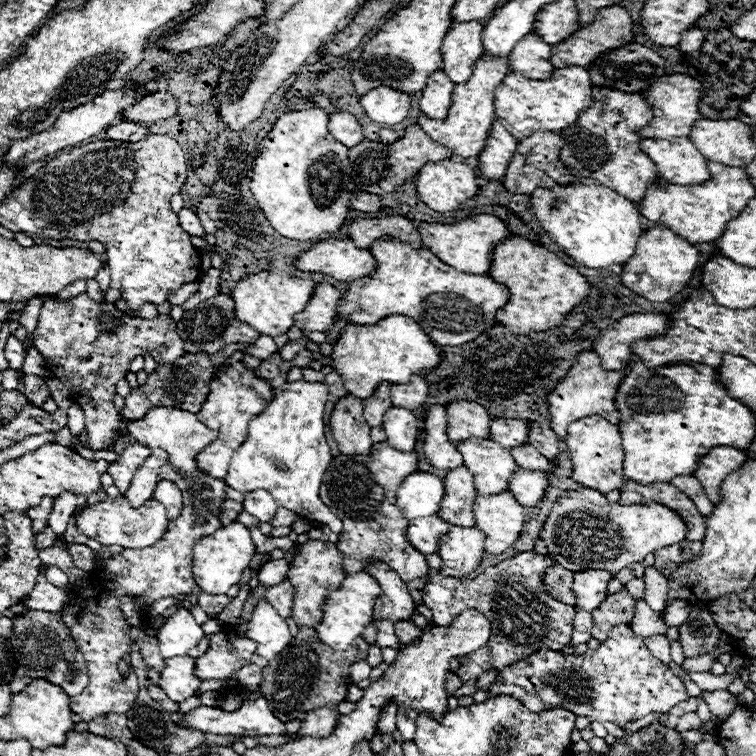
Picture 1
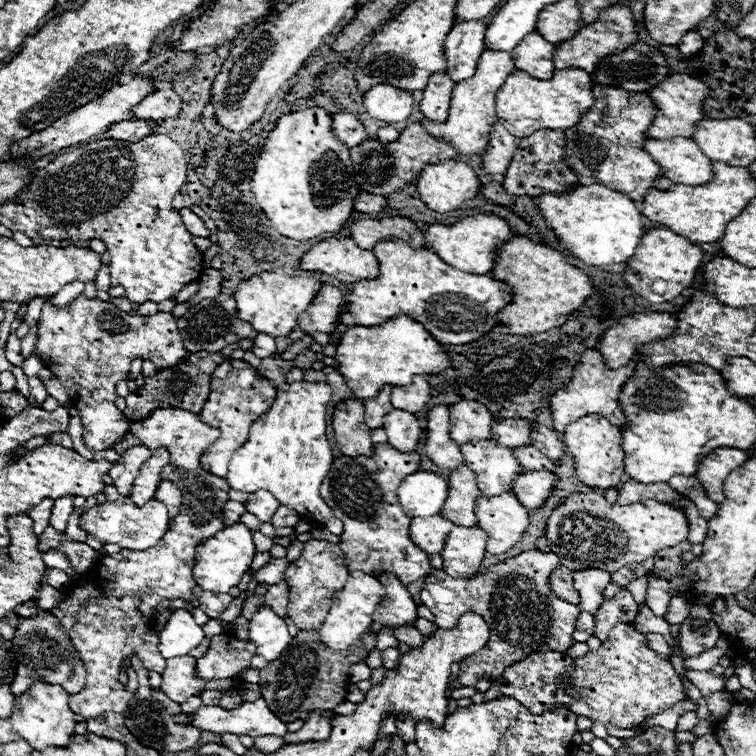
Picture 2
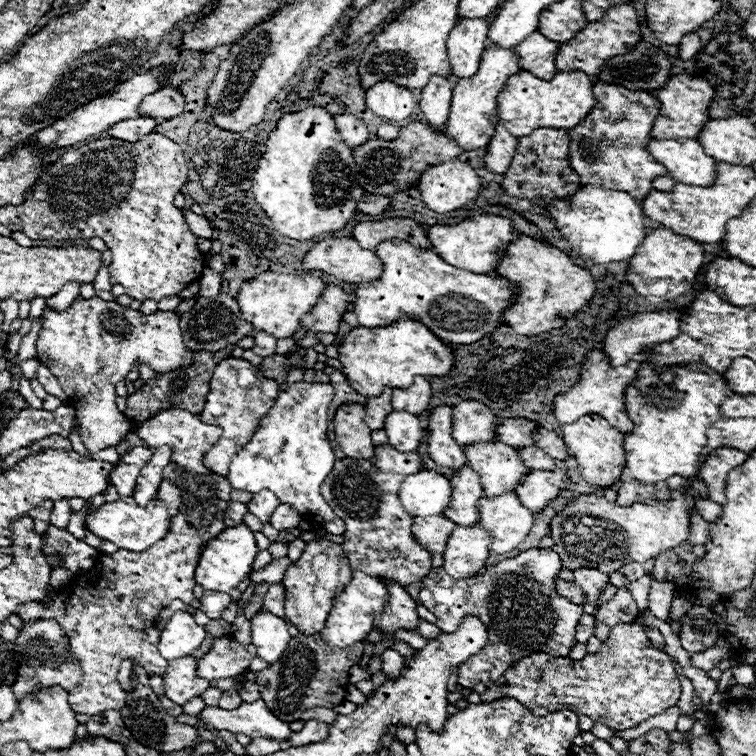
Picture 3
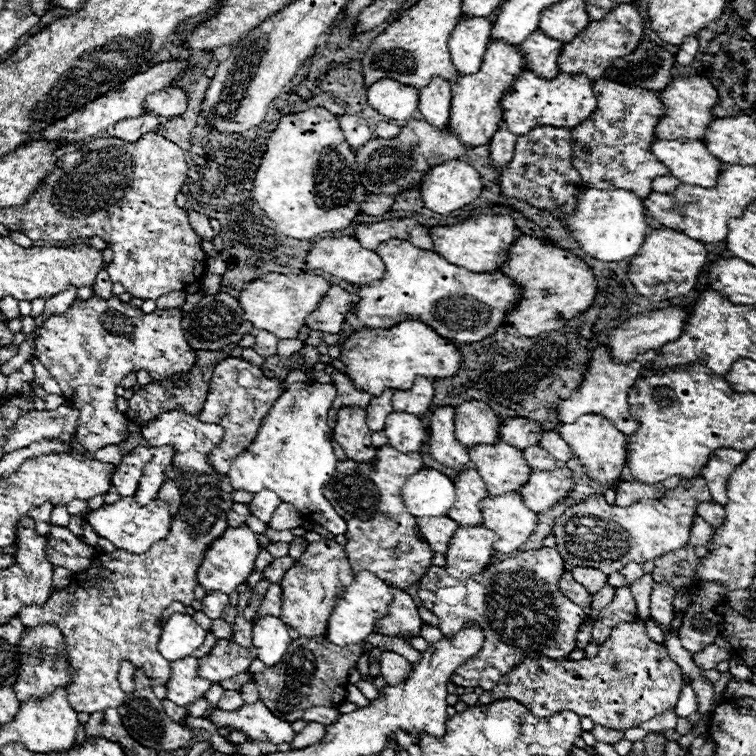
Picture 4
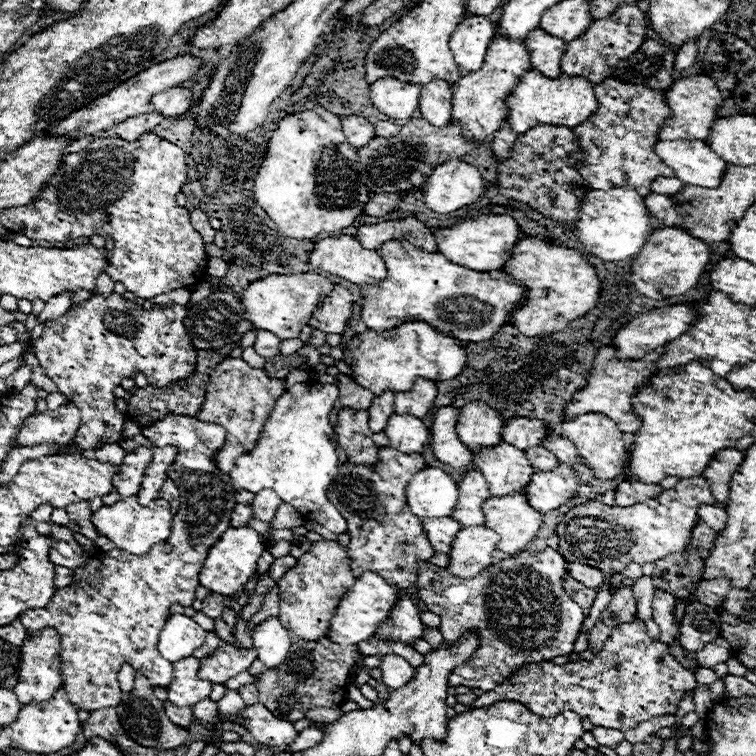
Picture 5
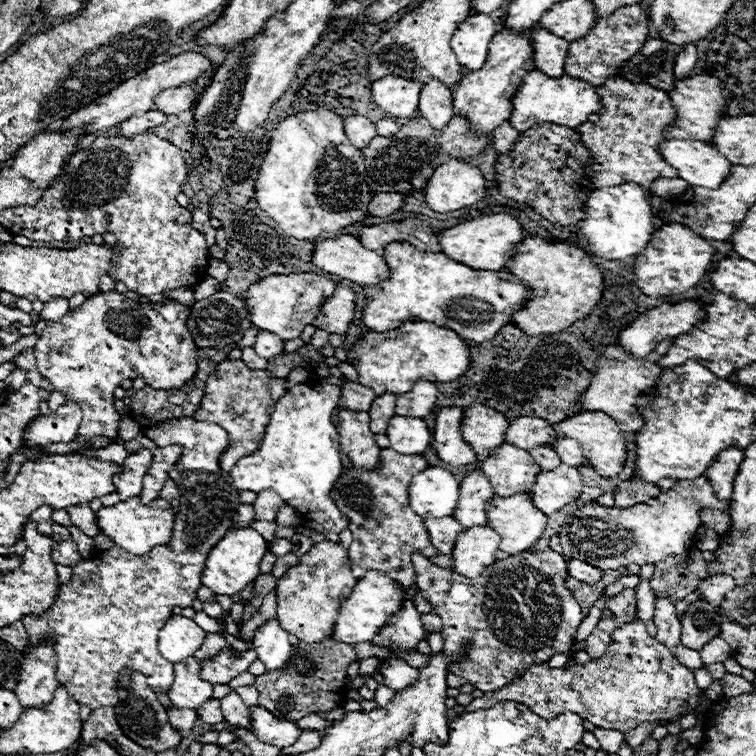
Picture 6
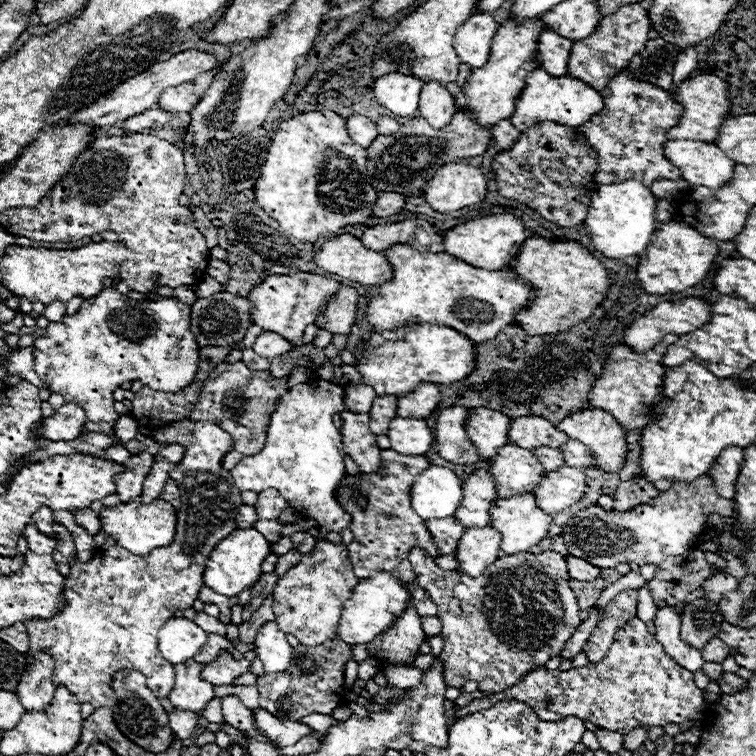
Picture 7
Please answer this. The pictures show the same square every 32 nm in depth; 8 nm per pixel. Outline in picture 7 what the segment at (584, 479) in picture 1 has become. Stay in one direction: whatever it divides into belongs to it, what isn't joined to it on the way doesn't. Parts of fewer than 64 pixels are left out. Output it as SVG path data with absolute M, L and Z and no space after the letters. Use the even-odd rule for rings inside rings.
M580 408L576 412L570 412L564 420L560 420L556 424L558 430L566 432L570 438L580 440L582 444L586 444L590 448L590 452L594 454L598 468L602 468L604 472L618 472L624 462L626 462L626 452L628 452L628 442L626 442L626 430L622 430L622 426L616 422L616 418L604 410L598 408Z

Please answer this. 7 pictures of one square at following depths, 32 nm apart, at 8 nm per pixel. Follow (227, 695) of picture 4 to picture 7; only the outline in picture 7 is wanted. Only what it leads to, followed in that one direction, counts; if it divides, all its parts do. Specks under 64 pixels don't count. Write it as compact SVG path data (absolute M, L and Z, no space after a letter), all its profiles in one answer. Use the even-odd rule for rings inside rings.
M224 696L222 698L222 716L224 716L224 722L226 724L234 726L236 730L244 732L246 736L252 736L258 742L272 744L266 736L256 736L258 734L258 726L256 726L254 714L236 696Z

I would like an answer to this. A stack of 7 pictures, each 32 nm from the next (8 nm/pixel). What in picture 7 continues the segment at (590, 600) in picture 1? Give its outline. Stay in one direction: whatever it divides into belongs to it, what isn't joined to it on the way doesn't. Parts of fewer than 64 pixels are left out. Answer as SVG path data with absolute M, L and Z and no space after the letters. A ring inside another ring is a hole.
M566 556L566 562L568 562L568 574L570 574L570 578L574 578L574 580L590 582L590 580L596 580L598 574L600 574L600 568L594 568L592 564L588 564L588 562L582 560L582 558Z

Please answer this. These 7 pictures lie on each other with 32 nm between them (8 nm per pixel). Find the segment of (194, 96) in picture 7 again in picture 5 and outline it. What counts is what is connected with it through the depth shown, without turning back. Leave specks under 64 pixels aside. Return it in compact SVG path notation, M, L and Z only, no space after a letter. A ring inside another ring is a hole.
M178 86L178 88L168 88L166 92L160 92L152 100L152 110L164 114L164 116L180 116L190 108L192 102L192 90Z

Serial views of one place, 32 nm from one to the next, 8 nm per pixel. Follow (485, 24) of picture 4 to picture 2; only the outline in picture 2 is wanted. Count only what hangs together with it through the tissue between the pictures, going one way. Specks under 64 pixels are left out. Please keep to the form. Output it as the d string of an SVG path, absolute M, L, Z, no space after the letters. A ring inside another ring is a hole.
M464 20L454 26L446 38L446 62L450 64L448 76L454 82L466 80L476 72L478 60L486 48L484 34L488 24L484 20Z

